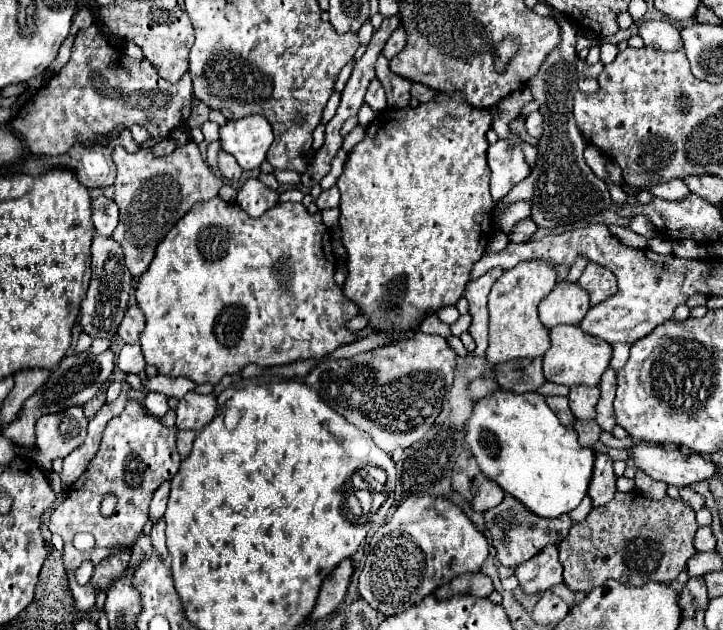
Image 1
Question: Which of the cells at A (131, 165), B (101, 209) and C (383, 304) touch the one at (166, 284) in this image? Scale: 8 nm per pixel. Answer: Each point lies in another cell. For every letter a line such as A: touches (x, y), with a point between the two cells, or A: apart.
A: touches (169, 231)
B: apart
C: touches (351, 300)

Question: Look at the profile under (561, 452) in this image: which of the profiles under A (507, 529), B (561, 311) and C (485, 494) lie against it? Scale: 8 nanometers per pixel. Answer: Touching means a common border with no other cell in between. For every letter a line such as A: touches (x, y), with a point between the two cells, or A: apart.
A: touches (533, 511)
B: apart
C: touches (493, 481)

